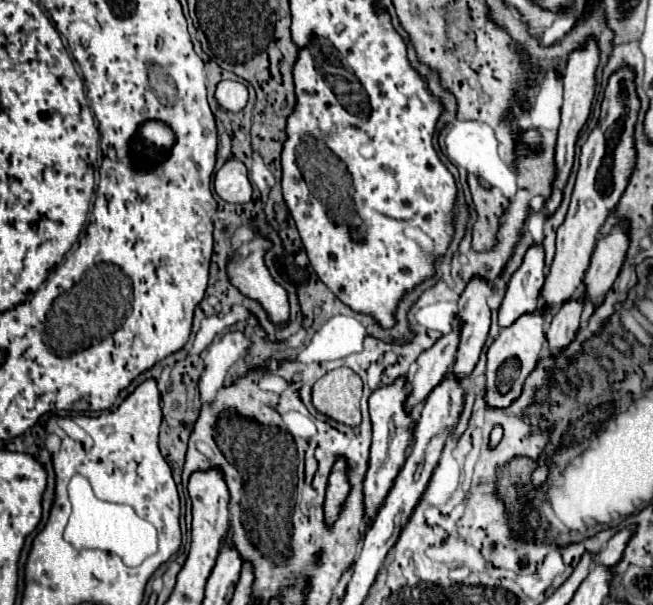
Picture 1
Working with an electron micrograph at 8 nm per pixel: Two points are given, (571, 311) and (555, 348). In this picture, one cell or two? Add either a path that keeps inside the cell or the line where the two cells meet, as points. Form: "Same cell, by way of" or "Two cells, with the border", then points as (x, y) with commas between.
Same cell, by way of (559, 338)

